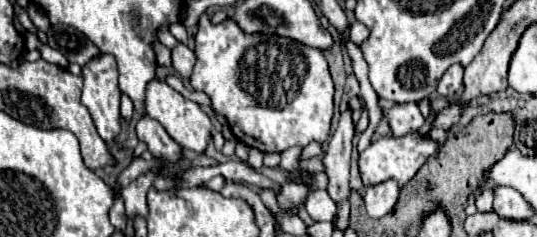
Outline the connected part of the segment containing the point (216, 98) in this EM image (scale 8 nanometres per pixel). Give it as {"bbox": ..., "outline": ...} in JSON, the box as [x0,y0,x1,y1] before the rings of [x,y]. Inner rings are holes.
{"bbox":[189,18,333,152],"outline":[[[201,18],[194,40],[197,62],[189,82],[195,90],[203,90],[209,96],[211,108],[227,118],[229,128],[239,142],[261,152],[283,152],[289,146],[307,146],[313,140],[327,140],[333,118],[333,82],[321,50],[307,48],[291,38],[275,38],[259,32],[247,34],[233,18],[227,18],[221,24]]]}

